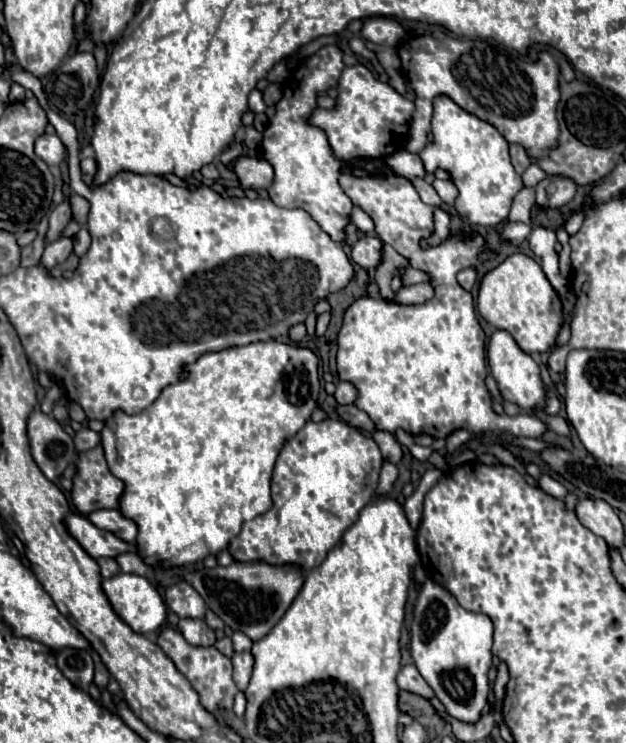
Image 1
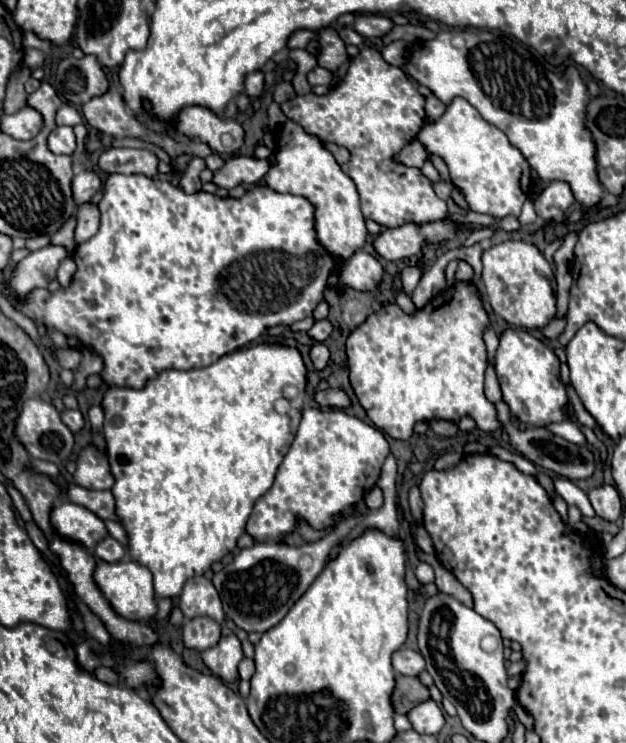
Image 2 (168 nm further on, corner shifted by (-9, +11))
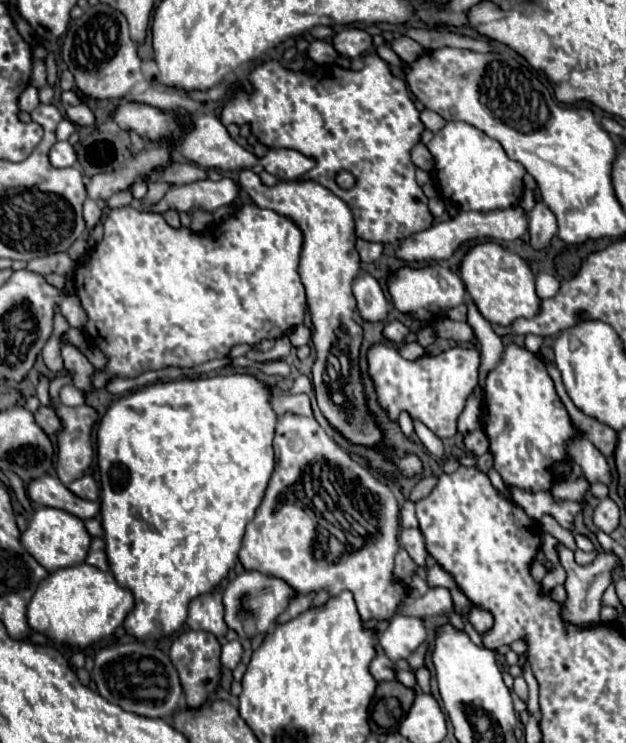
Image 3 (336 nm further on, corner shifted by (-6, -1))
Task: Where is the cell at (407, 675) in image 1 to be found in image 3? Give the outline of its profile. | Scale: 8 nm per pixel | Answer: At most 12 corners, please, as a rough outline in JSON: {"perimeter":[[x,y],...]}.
{"perimeter":[[377,648],[369,672],[377,682],[395,678],[395,664]]}

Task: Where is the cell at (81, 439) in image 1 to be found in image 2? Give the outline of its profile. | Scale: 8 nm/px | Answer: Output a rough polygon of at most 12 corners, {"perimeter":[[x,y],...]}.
{"perimeter":[[80,410],[62,412],[64,424],[72,432],[84,428]]}

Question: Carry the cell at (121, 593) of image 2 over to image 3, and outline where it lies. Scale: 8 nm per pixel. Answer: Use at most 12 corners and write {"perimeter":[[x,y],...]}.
{"perimeter":[[77,564],[41,580],[27,624],[83,650],[111,636],[133,594]]}

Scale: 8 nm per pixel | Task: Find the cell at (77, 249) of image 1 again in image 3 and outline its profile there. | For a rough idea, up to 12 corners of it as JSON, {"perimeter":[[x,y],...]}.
{"perimeter":[[85,200],[83,218],[87,228],[99,222],[105,200]]}

